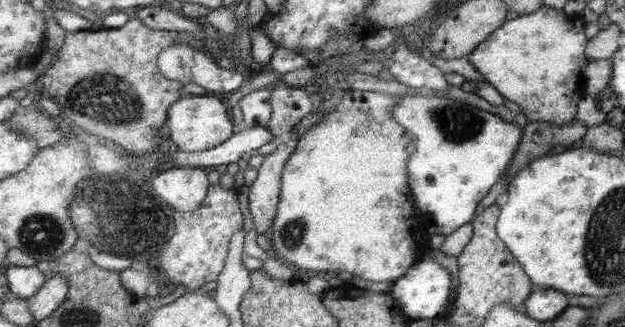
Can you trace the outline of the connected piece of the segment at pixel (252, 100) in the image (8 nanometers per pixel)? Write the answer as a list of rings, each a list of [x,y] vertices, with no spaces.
[[[259,89],[244,94],[238,101],[240,111],[243,113],[244,127],[265,126],[271,120],[271,90]]]

